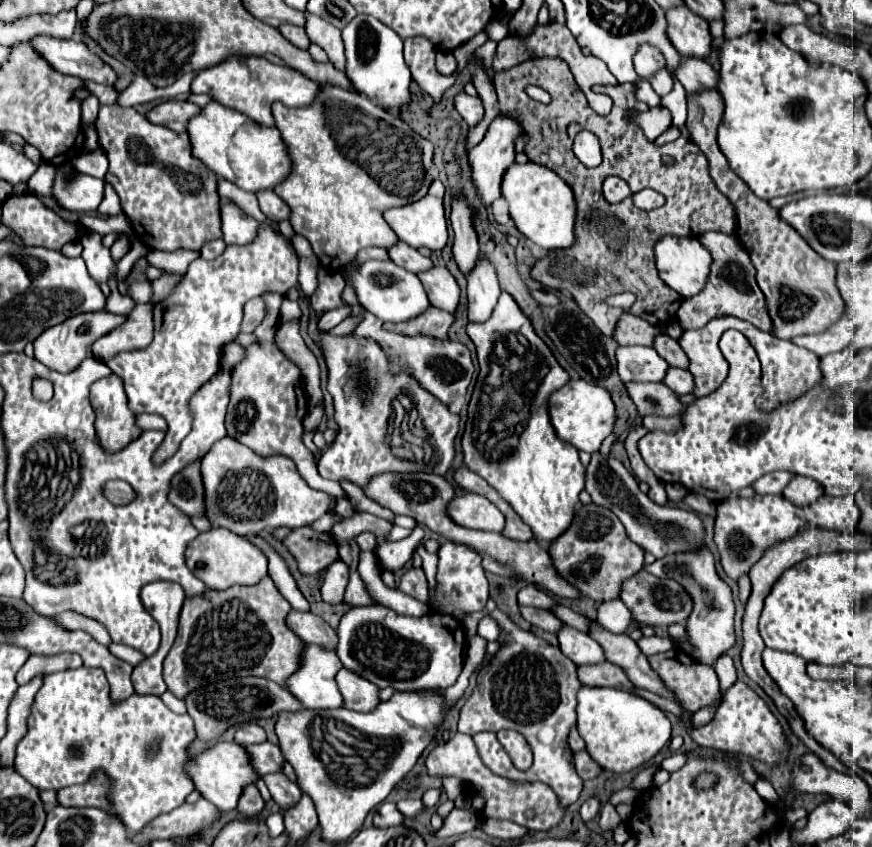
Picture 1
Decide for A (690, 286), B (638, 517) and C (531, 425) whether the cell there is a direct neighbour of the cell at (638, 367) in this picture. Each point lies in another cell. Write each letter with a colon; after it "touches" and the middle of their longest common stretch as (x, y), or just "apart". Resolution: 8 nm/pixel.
A: apart
B: apart
C: apart

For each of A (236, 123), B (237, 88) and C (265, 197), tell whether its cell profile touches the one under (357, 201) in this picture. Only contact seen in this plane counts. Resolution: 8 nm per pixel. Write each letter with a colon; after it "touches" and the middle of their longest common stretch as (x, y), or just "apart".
A: touches (287, 154)
B: touches (291, 106)
C: touches (283, 202)

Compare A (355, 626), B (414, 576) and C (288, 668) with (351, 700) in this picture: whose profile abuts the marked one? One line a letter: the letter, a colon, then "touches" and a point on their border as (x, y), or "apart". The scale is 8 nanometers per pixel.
A: touches (362, 677)
B: apart
C: apart

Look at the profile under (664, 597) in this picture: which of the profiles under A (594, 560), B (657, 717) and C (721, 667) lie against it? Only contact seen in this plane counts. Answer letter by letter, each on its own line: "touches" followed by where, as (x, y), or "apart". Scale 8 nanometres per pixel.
A: touches (628, 578)
B: apart
C: apart

